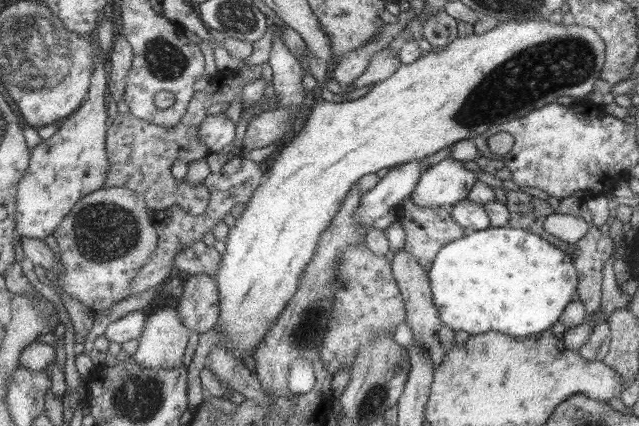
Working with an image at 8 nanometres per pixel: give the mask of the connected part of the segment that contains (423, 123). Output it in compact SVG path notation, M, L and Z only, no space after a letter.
M548 17L543 20L510 20L509 22L499 22L496 27L481 35L473 33L471 36L464 36L463 38L457 37L445 48L432 49L413 63L401 64L390 79L375 83L373 89L363 97L341 102L329 102L321 95L314 98L311 115L307 118L307 122L297 136L284 142L282 151L279 152L279 156L275 158L273 166L269 168L264 177L265 181L261 183L259 188L255 189L241 218L235 220L234 228L229 229L227 234L226 252L222 255L221 265L217 266L216 284L220 300L220 319L216 325L221 326L221 334L224 336L224 340L217 345L217 348L227 350L233 358L237 358L241 362L243 362L245 356L251 356L255 352L255 349L266 338L266 332L273 327L278 316L297 294L303 275L306 274L306 268L310 266L319 243L322 242L322 236L330 228L331 222L334 222L334 217L341 210L346 196L361 182L363 176L375 174L381 168L393 168L410 163L412 160L428 158L442 148L447 148L447 146L462 140L473 140L476 136L496 127L497 124L509 123L514 118L529 114L532 110L545 107L549 103L555 103L559 96L569 95L575 99L585 97L585 94L589 94L593 90L593 82L601 76L606 58L605 50L605 41L598 32L593 30L593 27L576 23L569 26L562 25L562 23L555 25L555 23L548 21Z

